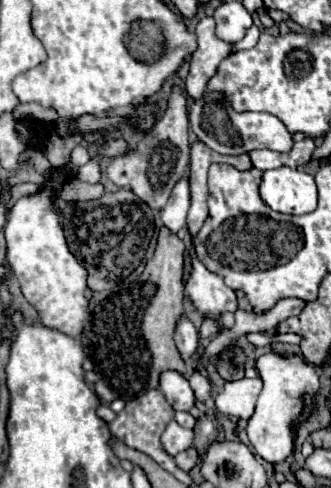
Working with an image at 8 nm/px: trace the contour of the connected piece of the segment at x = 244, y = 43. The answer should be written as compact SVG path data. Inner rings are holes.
M252 26L252 28L246 32L244 40L240 40L240 42L232 44L232 50L236 52L236 50L240 50L240 48L252 48L252 46L258 42L258 36L260 36L260 30L258 30L258 26Z

